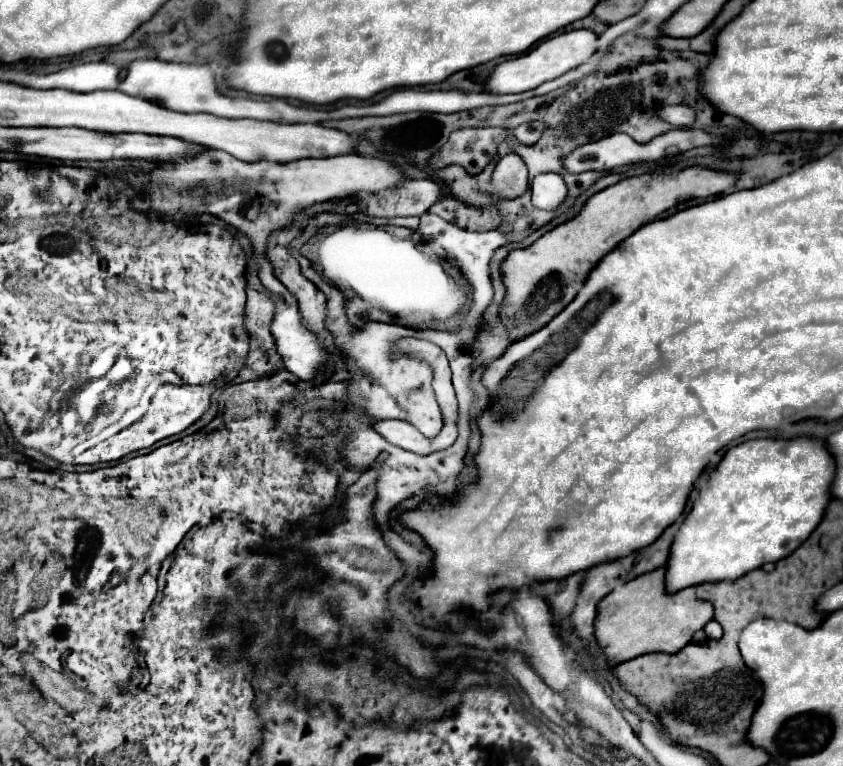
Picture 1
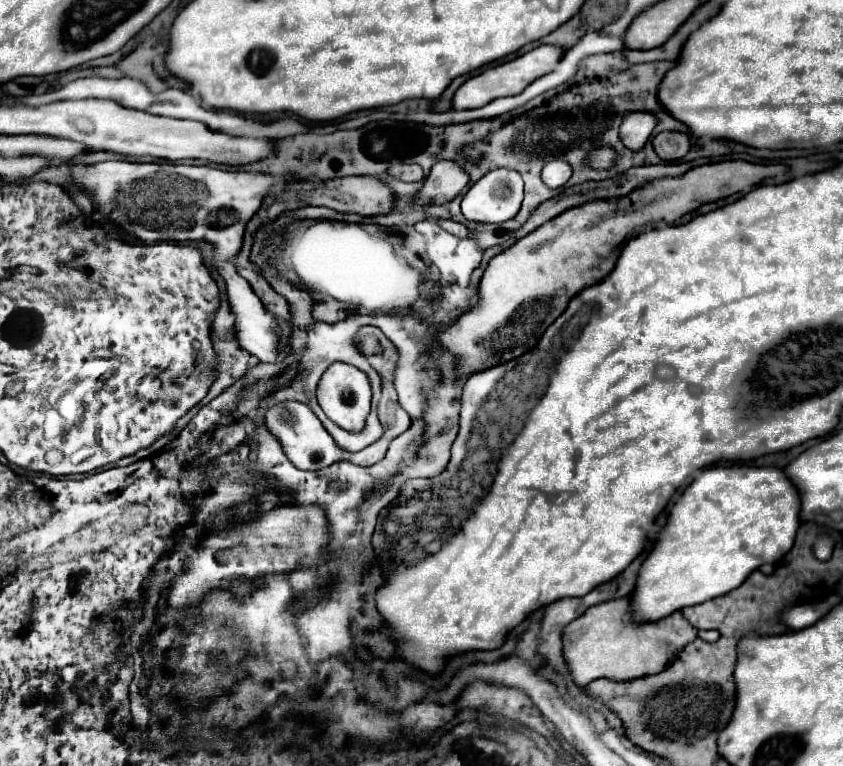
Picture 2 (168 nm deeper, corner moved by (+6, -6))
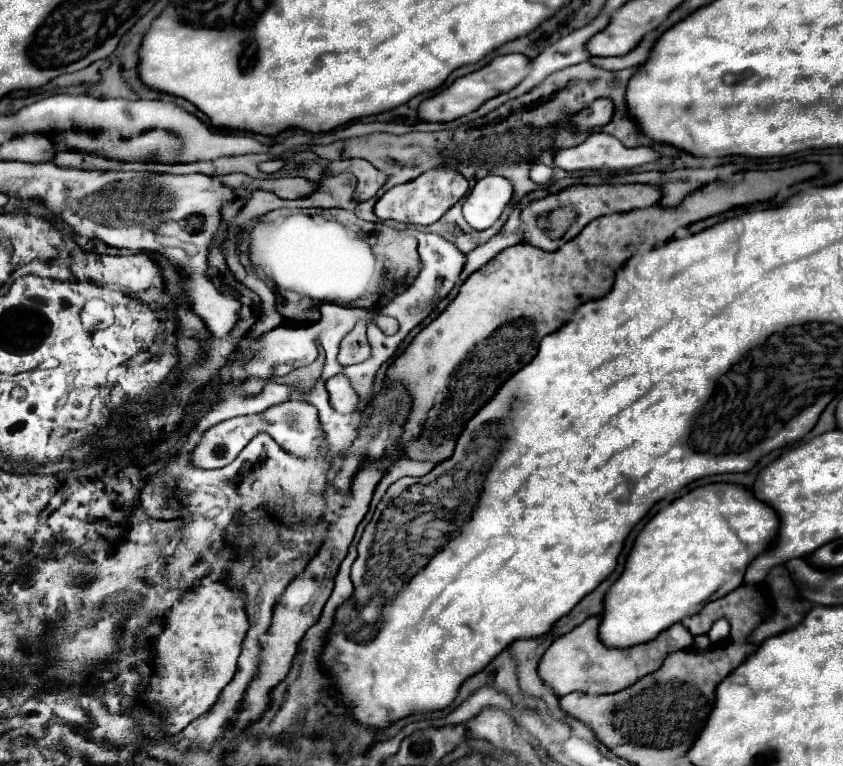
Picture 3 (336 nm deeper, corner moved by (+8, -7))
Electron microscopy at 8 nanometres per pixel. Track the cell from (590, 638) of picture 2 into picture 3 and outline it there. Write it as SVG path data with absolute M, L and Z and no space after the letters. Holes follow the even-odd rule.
M600 615L588 617L584 623L574 627L572 633L566 633L560 639L554 639L548 651L544 653L538 671L540 671L540 677L554 689L556 695L562 697L572 691L618 693L634 685L644 675L658 671L668 653L678 649L690 649L694 645L694 635L682 623L674 623L672 627L668 627L648 643L626 647L626 649L612 649L612 647L606 647L598 637L600 619L602 619Z

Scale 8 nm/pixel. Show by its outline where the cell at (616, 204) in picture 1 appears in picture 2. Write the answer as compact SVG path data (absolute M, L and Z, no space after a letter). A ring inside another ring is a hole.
M726 160L692 168L684 176L654 180L616 200L594 200L570 208L494 256L478 286L478 304L440 330L436 338L444 350L456 356L458 376L472 376L510 362L536 348L546 328L580 290L602 282L614 270L624 242L634 232L638 236L664 216L666 220L670 216L684 216L706 202L750 190L764 178L784 170L786 166L780 164L766 166Z

